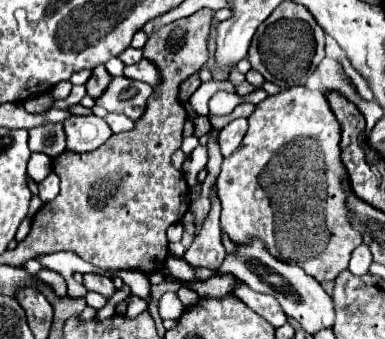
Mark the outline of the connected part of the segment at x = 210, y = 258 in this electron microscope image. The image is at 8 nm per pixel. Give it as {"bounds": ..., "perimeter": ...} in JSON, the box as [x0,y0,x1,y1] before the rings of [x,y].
{"bounds":[183,188,227,270],"perimeter":[[[213,188],[211,212],[183,258],[193,266],[217,270],[221,266],[221,262],[225,260],[225,256],[227,256],[227,252],[223,248],[221,230],[219,230],[219,200],[217,200],[217,190]]]}

